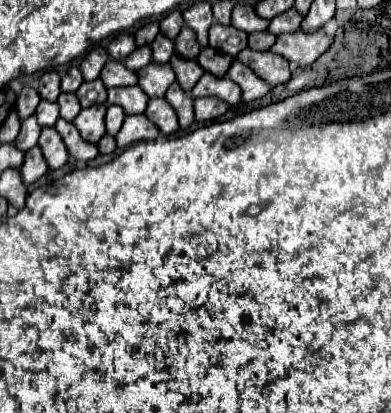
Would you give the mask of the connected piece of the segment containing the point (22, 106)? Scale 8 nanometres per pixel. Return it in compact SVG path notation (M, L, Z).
M23 87L21 95L17 99L17 115L21 117L21 121L35 113L39 101L41 101L41 97L39 97L39 93L33 87Z

